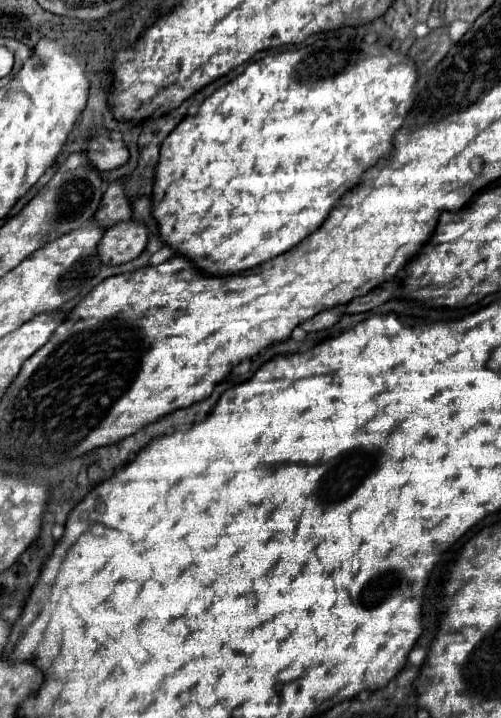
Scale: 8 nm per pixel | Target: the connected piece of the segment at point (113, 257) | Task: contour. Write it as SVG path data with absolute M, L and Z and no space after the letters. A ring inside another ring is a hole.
M127 220L107 228L99 242L99 254L103 264L125 264L137 258L149 242L149 228L141 220Z

